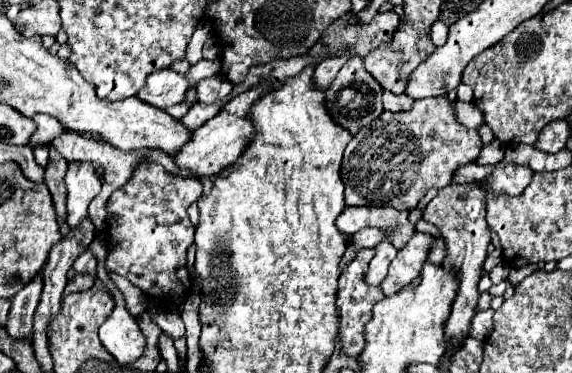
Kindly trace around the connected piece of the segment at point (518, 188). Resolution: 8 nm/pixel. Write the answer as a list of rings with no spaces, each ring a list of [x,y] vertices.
[[[498,164],[498,170],[490,174],[486,180],[490,188],[498,192],[508,192],[512,196],[520,194],[532,176],[532,170],[528,166],[516,166],[516,164]]]

